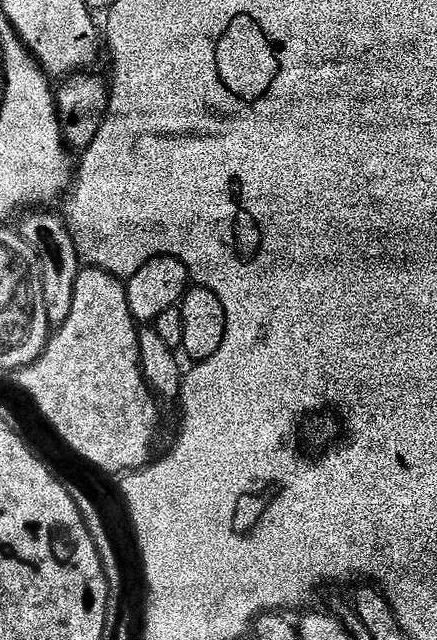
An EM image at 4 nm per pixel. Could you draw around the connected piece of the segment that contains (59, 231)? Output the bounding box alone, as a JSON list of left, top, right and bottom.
[19,210,82,329]

